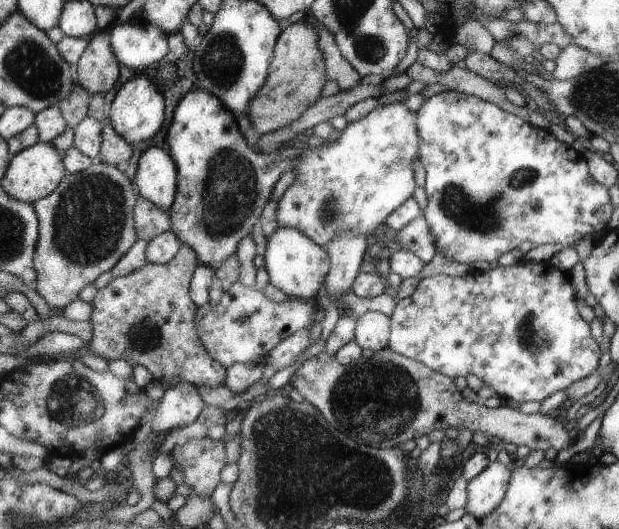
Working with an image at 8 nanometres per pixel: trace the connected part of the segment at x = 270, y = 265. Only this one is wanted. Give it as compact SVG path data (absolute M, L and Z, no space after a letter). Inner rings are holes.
M277 226L266 243L265 268L269 282L282 290L287 297L317 302L316 296L320 288L325 286L332 267L329 252L301 230Z

